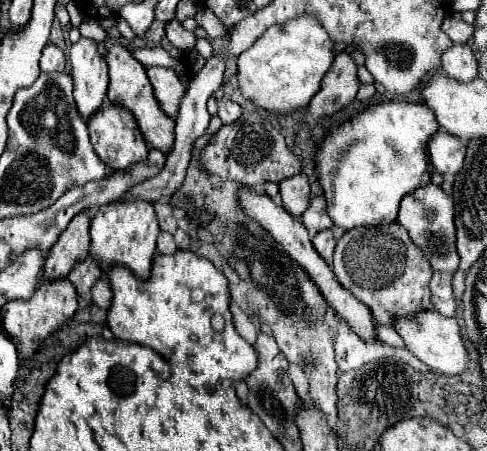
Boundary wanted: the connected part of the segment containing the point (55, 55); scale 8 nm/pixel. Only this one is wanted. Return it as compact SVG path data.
M46 44L40 56L40 72L64 72L64 68L66 68L64 52L54 44Z

